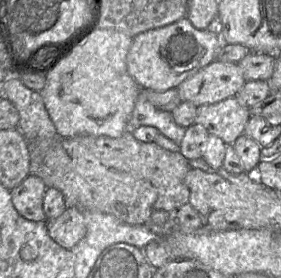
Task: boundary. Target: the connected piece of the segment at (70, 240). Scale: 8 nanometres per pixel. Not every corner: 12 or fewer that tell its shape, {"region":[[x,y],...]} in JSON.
{"region":[[67,207],[46,222],[50,237],[65,249],[87,232],[83,210]]}

